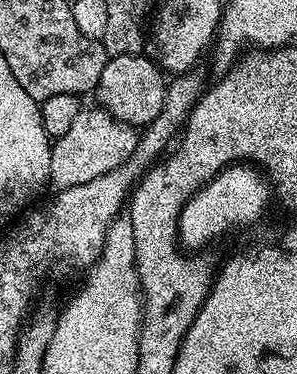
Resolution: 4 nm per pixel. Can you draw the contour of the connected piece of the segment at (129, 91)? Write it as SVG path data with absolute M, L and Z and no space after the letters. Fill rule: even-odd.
M148 54L114 55L106 58L103 77L99 77L95 88L96 102L110 111L114 119L141 129L153 123L164 109L166 86L162 68Z

